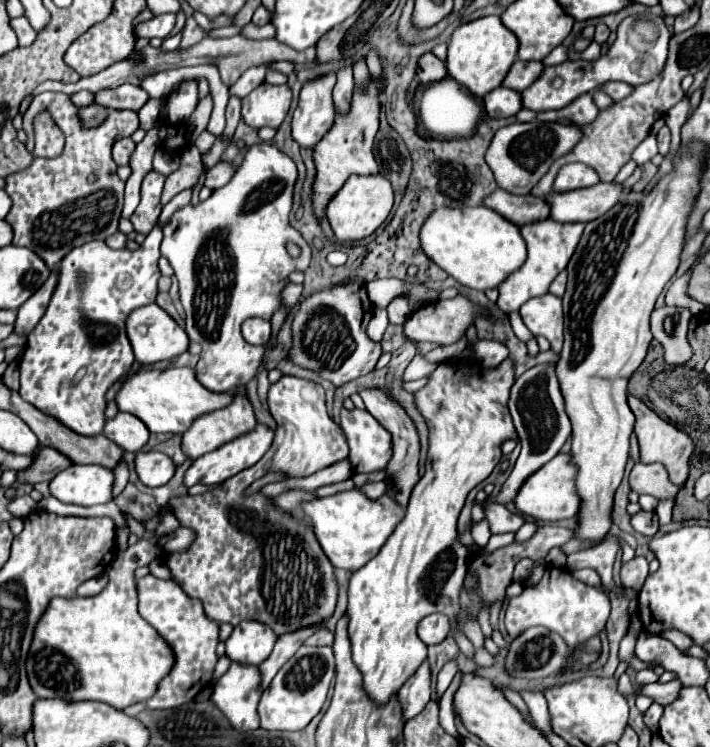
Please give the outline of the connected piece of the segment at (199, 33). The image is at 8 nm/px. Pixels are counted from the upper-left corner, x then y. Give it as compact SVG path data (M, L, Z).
M191 16L186 20L182 40L178 50L186 49L205 37L202 29L197 25L195 19Z

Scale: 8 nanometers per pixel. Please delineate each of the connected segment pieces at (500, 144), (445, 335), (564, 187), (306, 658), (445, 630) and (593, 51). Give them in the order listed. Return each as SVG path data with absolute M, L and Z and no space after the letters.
M541 121L513 123L501 127L495 133L485 153L485 161L489 163L495 181L501 189L513 195L525 195L547 173L549 165L557 157L569 153L579 139L581 139L581 131L577 127L563 127L559 123L541 123Z
M463 295L439 299L415 309L403 325L403 335L409 341L451 345L467 331L471 323L475 323L477 317L479 309Z
M567 163L559 169L555 183L553 183L553 191L573 191L573 189L581 189L581 187L591 187L597 185L599 177L595 175L595 171L591 167L585 167L583 163Z
M299 647L297 653L279 669L271 685L259 699L259 719L265 731L301 731L321 711L331 679L335 675L335 657L331 647Z
M441 613L427 615L417 627L417 635L425 645L437 645L449 635L449 619Z
M591 43L585 51L581 51L581 53L575 53L573 51L573 47L569 49L569 59L585 59L585 61L595 61L597 57L601 55L601 47L599 47L599 43Z

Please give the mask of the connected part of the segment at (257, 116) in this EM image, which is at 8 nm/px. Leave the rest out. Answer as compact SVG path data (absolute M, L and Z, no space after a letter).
M261 83L247 97L241 99L241 117L253 127L279 127L287 117L291 105L291 87L289 85L269 85Z

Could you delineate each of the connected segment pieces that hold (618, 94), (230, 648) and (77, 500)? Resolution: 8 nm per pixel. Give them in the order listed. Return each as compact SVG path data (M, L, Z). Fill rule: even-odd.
M610 81L598 87L596 90L604 91L608 94L615 102L621 101L629 95L629 93L633 92L634 87L627 85L626 83L619 81Z
M243 621L225 641L227 657L239 665L259 665L271 655L275 641L277 635L263 623Z
M71 465L51 479L49 491L63 503L99 505L113 499L113 471L97 465Z

